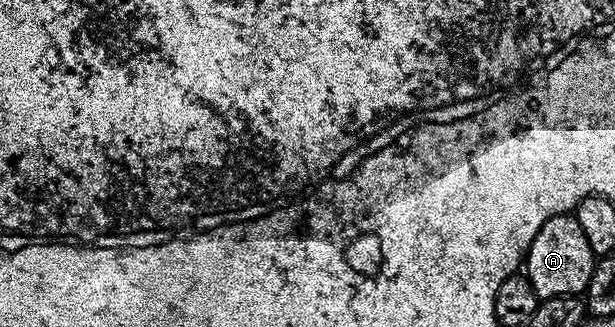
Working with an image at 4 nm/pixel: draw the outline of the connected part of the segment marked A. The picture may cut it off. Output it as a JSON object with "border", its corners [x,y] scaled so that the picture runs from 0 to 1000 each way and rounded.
{"border":[[[928,651],[909,654],[875,697],[855,780],[855,847],[880,917],[922,899],[943,905],[956,884],[969,795],[940,673]]]}

